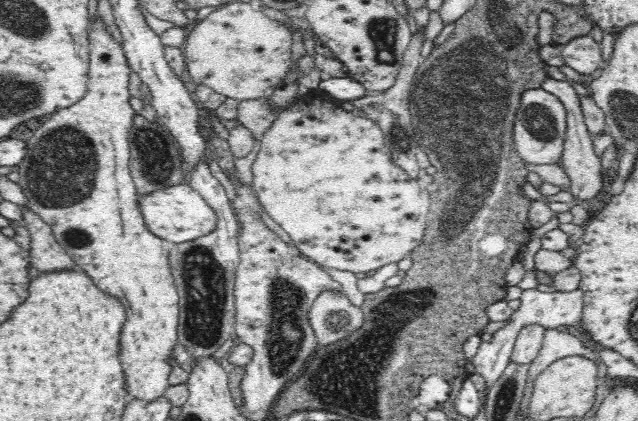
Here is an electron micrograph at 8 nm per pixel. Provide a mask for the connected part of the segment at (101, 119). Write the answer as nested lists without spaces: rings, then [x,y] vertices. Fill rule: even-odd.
[[[98,19],[96,23],[89,25],[89,36],[89,79],[86,95],[78,103],[72,104],[70,107],[65,107],[66,109],[62,109],[62,111],[52,114],[50,119],[45,123],[42,123],[42,125],[34,131],[34,139],[31,138],[25,143],[27,150],[24,159],[16,166],[16,169],[19,172],[17,184],[22,188],[22,191],[26,196],[27,207],[32,211],[35,211],[52,228],[56,241],[66,250],[66,254],[70,256],[79,269],[86,272],[102,291],[105,291],[108,295],[117,297],[124,304],[126,321],[124,321],[124,325],[122,325],[122,329],[120,329],[120,343],[118,343],[118,360],[120,360],[122,372],[124,372],[124,389],[126,389],[128,399],[134,398],[144,402],[153,402],[164,396],[165,391],[168,389],[168,386],[170,386],[168,383],[168,377],[170,377],[170,372],[172,371],[170,359],[174,357],[173,349],[178,343],[179,295],[177,294],[174,276],[170,269],[170,243],[154,236],[154,234],[146,228],[144,218],[142,218],[142,212],[140,212],[140,208],[138,208],[139,193],[134,185],[134,180],[132,180],[132,176],[130,175],[130,144],[128,143],[127,133],[132,128],[133,120],[138,113],[128,102],[128,99],[130,99],[130,94],[128,93],[130,66],[128,66],[123,47],[108,34],[105,24],[100,19]]]

